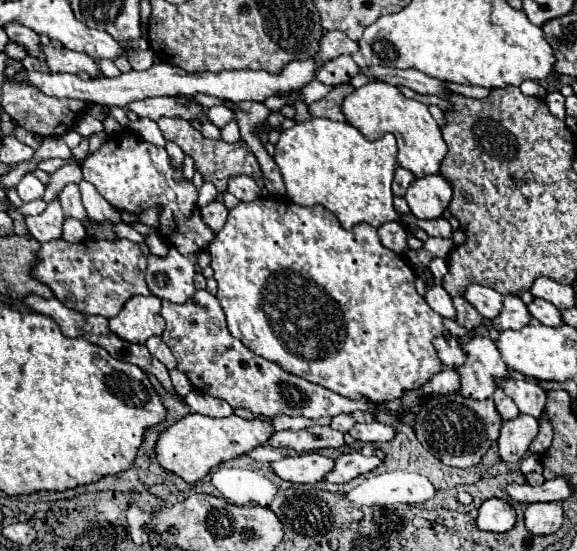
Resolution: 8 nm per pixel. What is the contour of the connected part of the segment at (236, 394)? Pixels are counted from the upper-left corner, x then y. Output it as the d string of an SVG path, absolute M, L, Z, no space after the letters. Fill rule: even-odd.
M198 290L184 304L162 300L161 315L166 328L160 338L178 360L178 370L190 378L196 390L228 400L232 408L246 408L254 414L266 414L270 418L280 414L322 418L352 414L352 410L370 410L376 406L372 402L352 402L324 386L316 386L300 376L288 374L274 362L248 350L228 332L222 306L208 290Z

